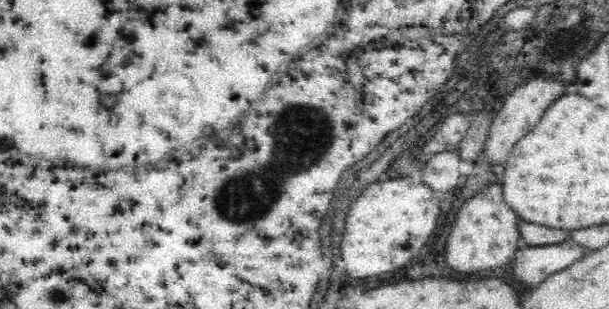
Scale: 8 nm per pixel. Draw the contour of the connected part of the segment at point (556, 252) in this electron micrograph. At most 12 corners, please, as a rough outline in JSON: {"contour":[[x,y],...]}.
{"contour":[[564,240],[521,244],[512,257],[512,277],[538,285],[588,253]]}

